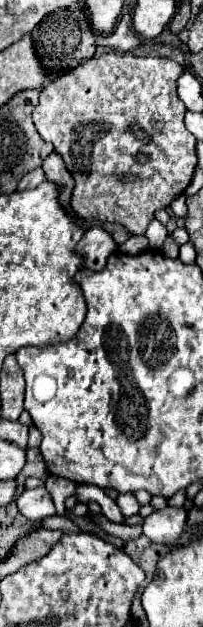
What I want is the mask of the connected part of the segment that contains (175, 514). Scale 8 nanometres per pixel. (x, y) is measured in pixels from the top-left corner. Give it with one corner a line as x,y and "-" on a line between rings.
166,507
162,511
154,511
148,515
142,523
144,535
152,543
162,543
162,545
178,545
180,535
184,533
184,523
186,523
186,511
184,509
172,509

